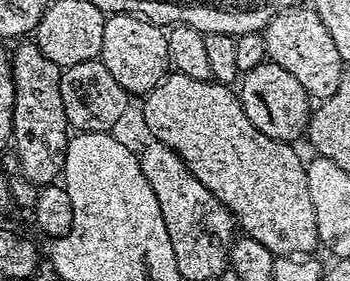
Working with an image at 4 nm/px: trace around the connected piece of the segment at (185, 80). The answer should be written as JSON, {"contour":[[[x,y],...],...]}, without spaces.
{"contour":[[[171,73],[163,79],[159,87],[153,87],[141,100],[142,103],[142,119],[146,122],[146,127],[151,131],[153,138],[157,142],[168,145],[168,149],[172,149],[184,161],[184,165],[188,165],[188,169],[196,177],[196,181],[200,181],[200,185],[204,185],[204,189],[208,189],[215,195],[229,211],[234,212],[234,217],[239,228],[242,227],[247,236],[256,241],[260,241],[260,245],[264,245],[269,251],[275,255],[305,255],[313,252],[319,246],[318,230],[316,229],[316,212],[312,209],[312,197],[308,194],[308,177],[306,176],[306,163],[293,150],[295,149],[289,143],[281,143],[279,139],[268,137],[264,133],[260,133],[260,129],[256,129],[256,125],[252,125],[252,121],[248,121],[248,113],[244,113],[242,108],[242,100],[227,84],[216,83],[210,79],[204,81],[196,81],[192,77],[184,77],[177,73]]]}

